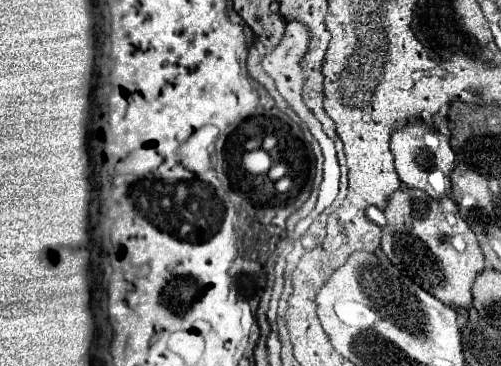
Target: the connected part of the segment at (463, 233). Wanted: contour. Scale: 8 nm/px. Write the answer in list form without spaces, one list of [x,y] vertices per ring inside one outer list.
[[[407,188],[397,190],[393,198],[389,198],[383,214],[387,222],[381,226],[381,250],[393,266],[443,304],[453,308],[471,308],[471,288],[475,278],[485,270],[485,260],[475,234],[459,216],[455,202],[451,198],[435,200],[421,190]]]

